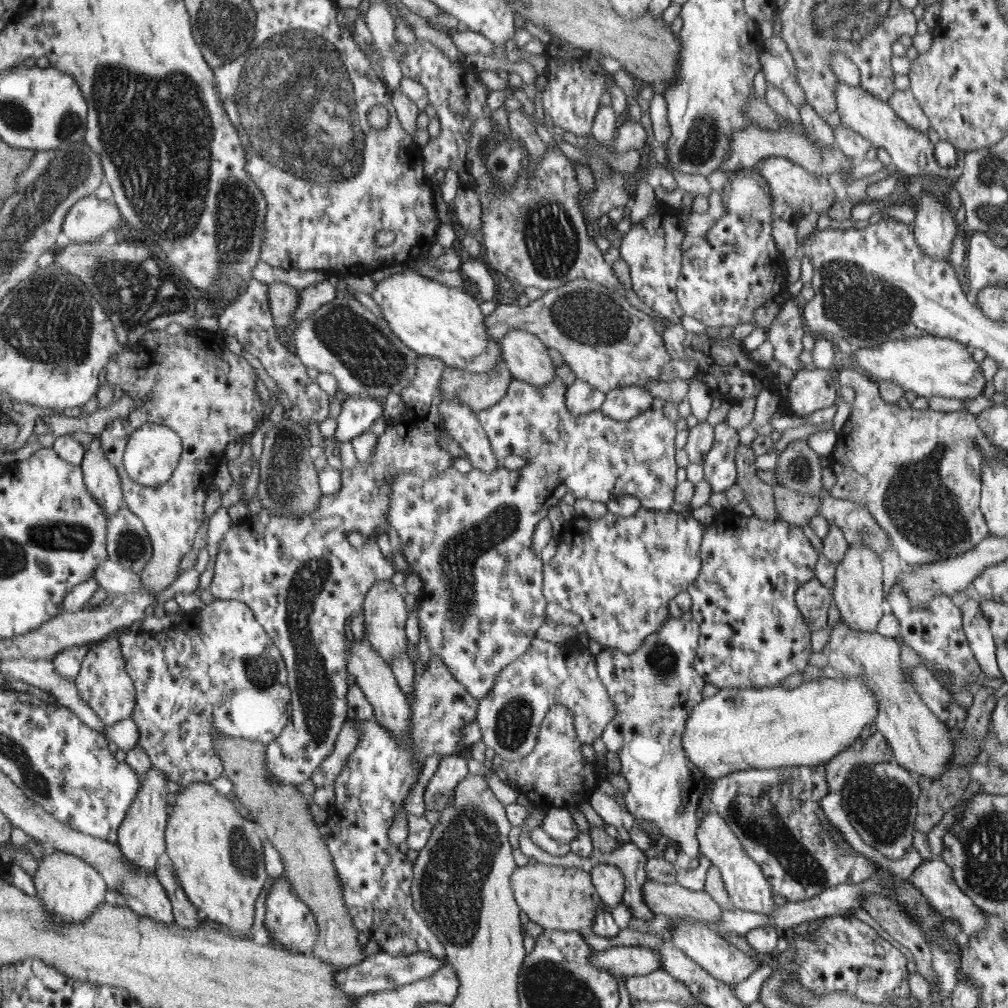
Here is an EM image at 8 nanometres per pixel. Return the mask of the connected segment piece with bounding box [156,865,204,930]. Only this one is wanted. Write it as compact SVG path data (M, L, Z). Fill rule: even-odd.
M162 865L156 870L156 874L165 887L166 895L172 904L174 921L182 928L198 928L203 923L203 916L185 895L179 880L170 866Z

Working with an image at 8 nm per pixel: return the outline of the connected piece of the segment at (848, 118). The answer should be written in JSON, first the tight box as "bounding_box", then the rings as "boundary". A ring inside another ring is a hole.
{"bounding_box":[835,82,965,180],"boundary":[[[844,82],[837,85],[835,93],[838,113],[846,126],[858,132],[863,138],[871,143],[876,149],[884,149],[892,157],[892,166],[898,168],[908,176],[922,176],[932,174],[945,177],[946,180],[956,180],[963,173],[963,162],[965,153],[957,150],[958,164],[955,167],[944,169],[935,158],[935,137],[932,133],[923,134],[911,128],[906,122],[903,122],[894,110],[882,101],[873,98],[868,92],[865,92],[860,86],[854,87]]]}

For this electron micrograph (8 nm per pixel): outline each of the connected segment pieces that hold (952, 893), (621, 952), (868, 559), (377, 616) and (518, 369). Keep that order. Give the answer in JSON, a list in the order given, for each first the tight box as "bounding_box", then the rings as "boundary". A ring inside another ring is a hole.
[{"bounding_box":[911,854,986,936],"boundary":[[[933,854],[930,860],[922,860],[920,866],[914,869],[911,881],[916,889],[920,889],[922,895],[928,899],[936,912],[945,918],[956,920],[960,924],[962,934],[974,936],[986,926],[986,917],[982,915],[982,911],[974,904],[974,901],[958,888],[954,880],[953,870],[942,860],[941,854]]]},{"bounding_box":[590,946,663,976],"boundary":[[[615,946],[604,951],[593,950],[590,963],[615,975],[646,976],[650,972],[663,970],[660,957],[648,947]]]},{"bounding_box":[833,544,883,633],"boundary":[[[850,544],[846,557],[835,568],[833,600],[842,623],[855,632],[877,633],[883,616],[883,564],[870,550],[870,544]]]},{"bounding_box":[362,579,408,665],"boundary":[[[390,579],[379,581],[368,592],[362,614],[364,615],[365,638],[378,650],[378,653],[385,658],[389,665],[394,656],[406,653],[406,644],[408,644],[405,632],[406,602],[404,602],[404,596],[390,584]]]},{"bounding_box":[498,328,557,388],"boundary":[[[512,328],[512,332],[498,341],[502,347],[503,360],[513,374],[513,379],[544,388],[557,376],[547,346],[533,333]]]}]

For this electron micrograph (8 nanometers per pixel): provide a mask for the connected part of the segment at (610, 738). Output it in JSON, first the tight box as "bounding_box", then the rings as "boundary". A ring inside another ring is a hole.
{"bounding_box":[596,610,706,857],"boundary":[[[676,610],[676,616],[671,616],[663,628],[656,634],[651,635],[644,640],[644,644],[632,654],[622,652],[618,648],[596,648],[596,654],[598,655],[598,672],[602,672],[602,680],[606,680],[606,689],[613,702],[617,705],[617,716],[614,716],[612,722],[606,726],[606,732],[602,732],[601,738],[606,745],[606,748],[610,752],[616,752],[621,763],[621,775],[626,778],[630,786],[628,793],[625,795],[626,809],[630,811],[630,814],[636,819],[646,819],[646,821],[654,822],[654,824],[660,827],[665,840],[676,841],[679,846],[685,850],[690,857],[696,857],[698,850],[700,849],[700,842],[697,840],[697,810],[701,804],[701,799],[705,795],[704,784],[706,783],[706,774],[702,769],[698,768],[692,760],[690,760],[686,750],[684,748],[684,736],[686,726],[689,722],[690,715],[693,714],[696,706],[702,702],[702,688],[706,686],[704,678],[696,672],[694,659],[696,658],[696,650],[698,648],[698,642],[700,640],[700,632],[698,624],[692,618],[690,612],[680,612]]]}

